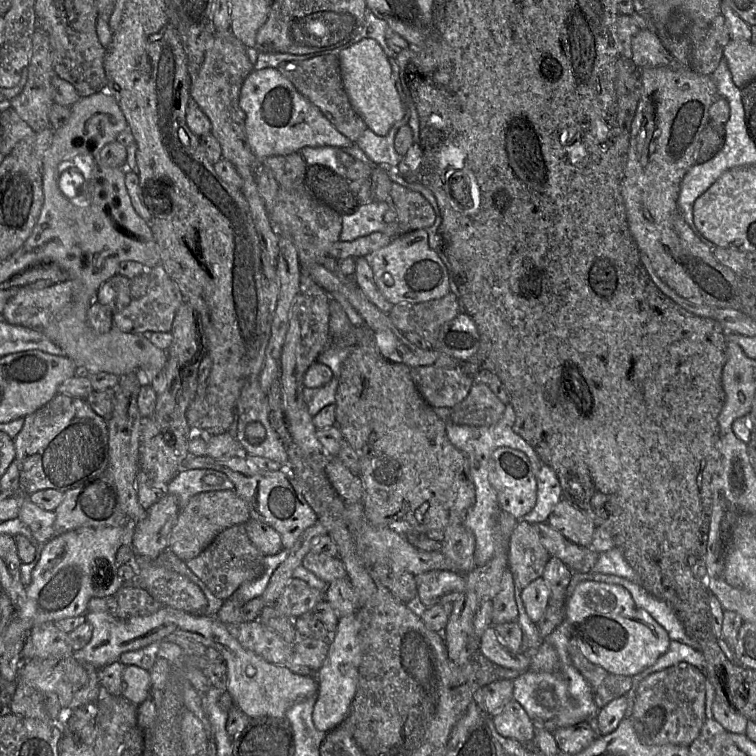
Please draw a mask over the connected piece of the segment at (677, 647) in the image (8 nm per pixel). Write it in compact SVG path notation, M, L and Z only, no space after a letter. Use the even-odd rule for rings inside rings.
M671 640L668 650L652 666L631 677L632 686L626 694L628 705L624 717L631 717L633 713L637 689L642 680L655 672L681 662L693 665L703 671L705 668L705 658L699 649L694 649L686 644Z

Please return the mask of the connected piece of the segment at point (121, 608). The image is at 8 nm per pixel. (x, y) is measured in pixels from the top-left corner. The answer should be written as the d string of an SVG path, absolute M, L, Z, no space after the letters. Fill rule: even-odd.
M122 587L113 595L93 597L89 600L87 612L107 612L117 618L147 616L157 612L162 604L154 600L140 587Z

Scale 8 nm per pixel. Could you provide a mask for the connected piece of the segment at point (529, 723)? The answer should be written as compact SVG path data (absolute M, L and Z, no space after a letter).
M515 700L508 702L503 710L492 716L497 731L504 737L521 743L531 743L536 733L536 725L525 709Z

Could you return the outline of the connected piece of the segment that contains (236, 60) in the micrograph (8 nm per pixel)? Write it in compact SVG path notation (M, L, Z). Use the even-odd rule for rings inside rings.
M230 30L215 31L212 45L206 50L199 72L190 84L190 97L210 120L211 133L221 145L222 158L231 162L235 168L250 167L254 169L255 166L256 158L248 145L245 134L246 116L239 106L241 86L252 71L253 64L249 61L247 47Z

